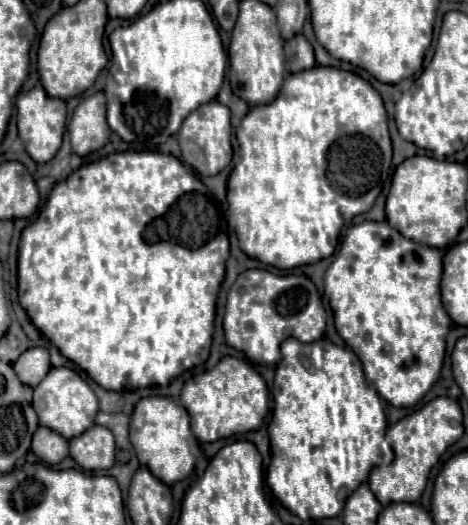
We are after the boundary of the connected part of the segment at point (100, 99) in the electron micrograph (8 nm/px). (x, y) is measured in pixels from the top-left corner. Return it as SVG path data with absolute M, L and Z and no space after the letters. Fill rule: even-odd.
M96 92L92 96L86 96L76 106L76 110L68 122L68 134L70 134L72 150L78 156L86 156L90 152L96 152L108 142L110 128L106 122L104 92Z

